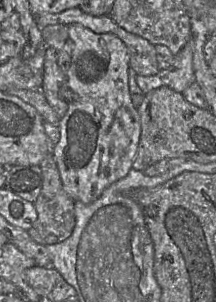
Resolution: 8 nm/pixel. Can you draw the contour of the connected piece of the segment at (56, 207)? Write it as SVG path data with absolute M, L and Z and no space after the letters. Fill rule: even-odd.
M53 153L40 163L43 184L33 203L37 220L28 230L30 237L41 245L56 244L67 239L73 232L75 201L64 190Z

